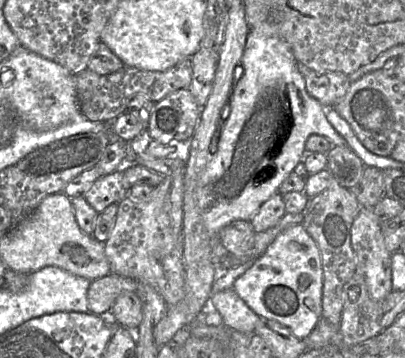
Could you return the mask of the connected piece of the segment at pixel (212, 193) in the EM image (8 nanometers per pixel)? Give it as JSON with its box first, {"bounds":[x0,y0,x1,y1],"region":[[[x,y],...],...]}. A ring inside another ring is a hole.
{"bounds":[197,30,347,267],"region":[[[249,30],[217,151],[207,163],[197,185],[197,205],[208,233],[215,267],[229,255],[220,241],[220,231],[233,221],[250,221],[261,205],[278,192],[286,177],[303,161],[305,143],[312,134],[325,136],[333,146],[347,146],[345,139],[328,122],[325,108],[307,92],[305,78],[287,43],[278,36],[265,36]]]}

